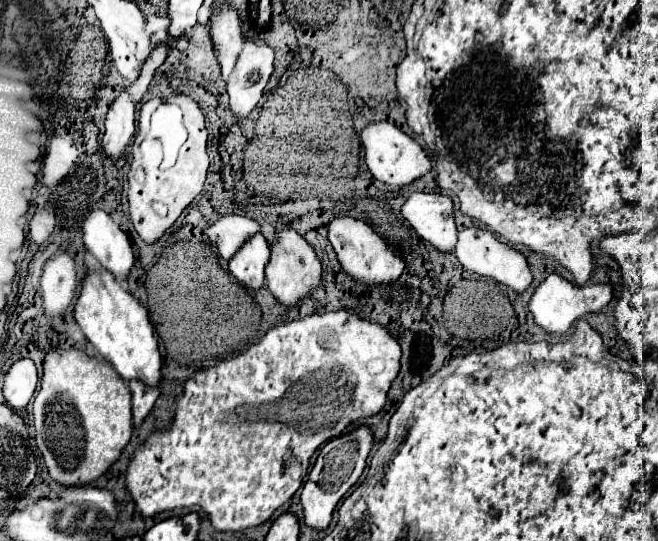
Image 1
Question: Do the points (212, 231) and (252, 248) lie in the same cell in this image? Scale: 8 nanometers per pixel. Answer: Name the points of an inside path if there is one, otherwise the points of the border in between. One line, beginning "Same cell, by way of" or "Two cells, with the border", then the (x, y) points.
Two cells, with the border (228, 260), (237, 253), (241, 245), (251, 235), (256, 235), (260, 232)

